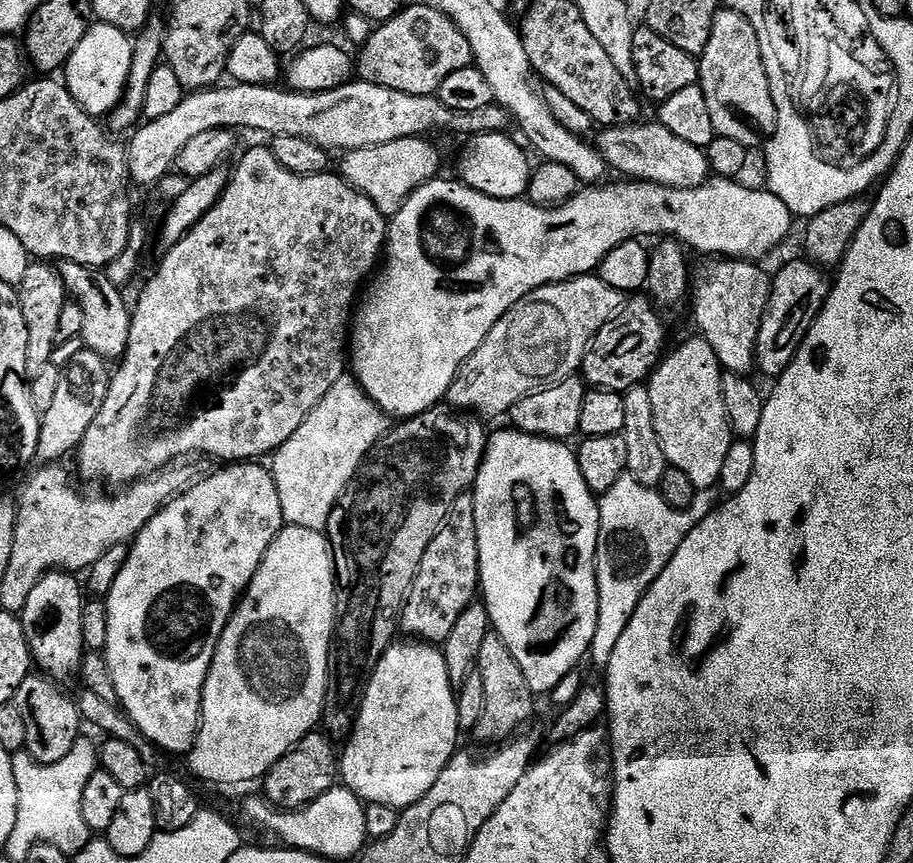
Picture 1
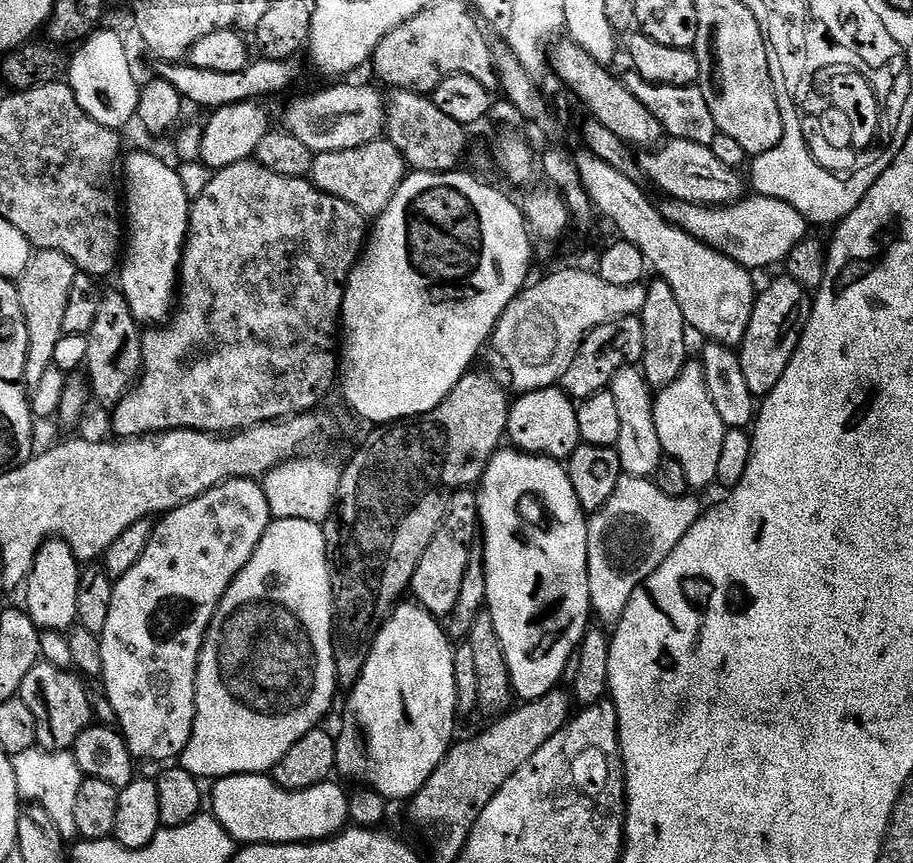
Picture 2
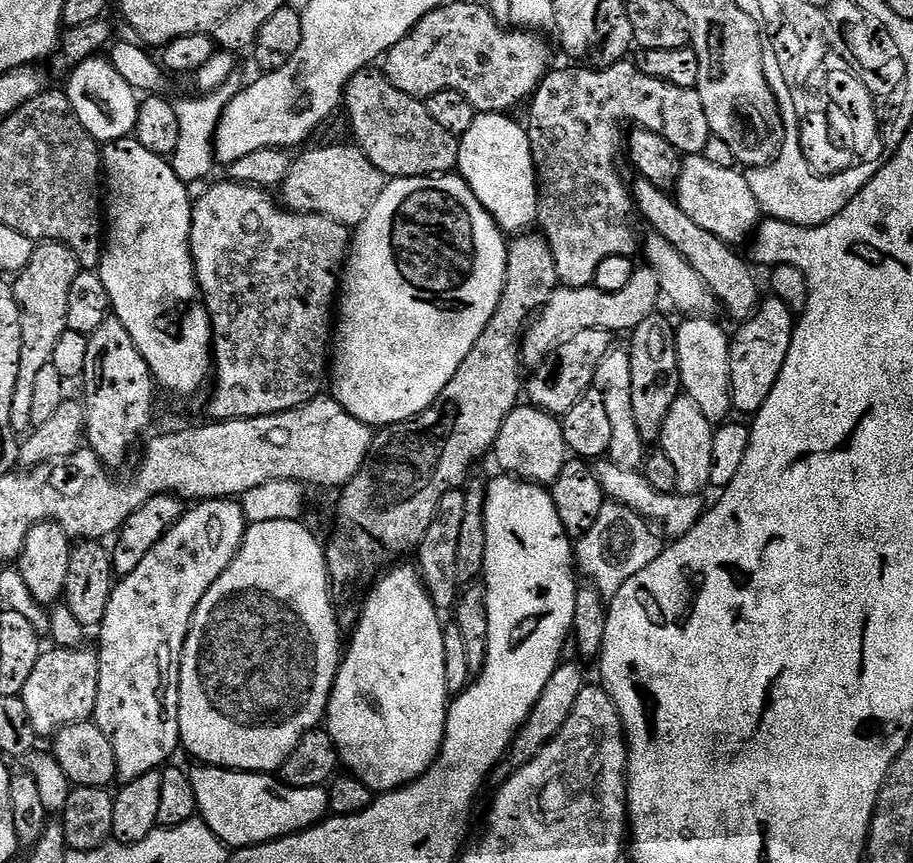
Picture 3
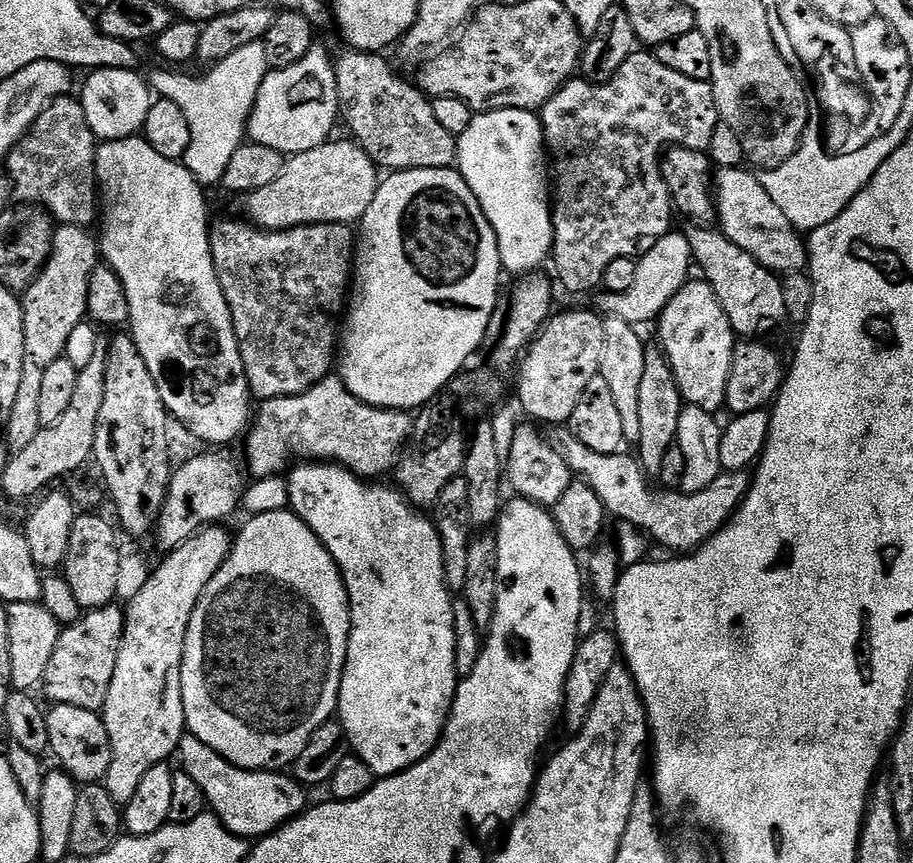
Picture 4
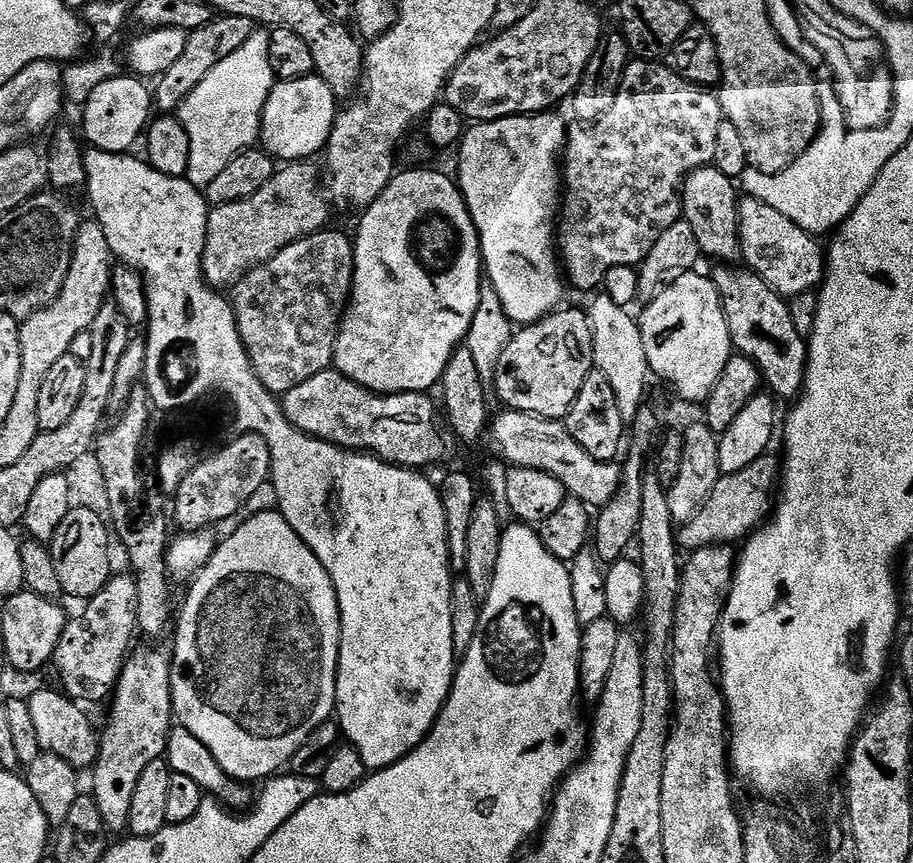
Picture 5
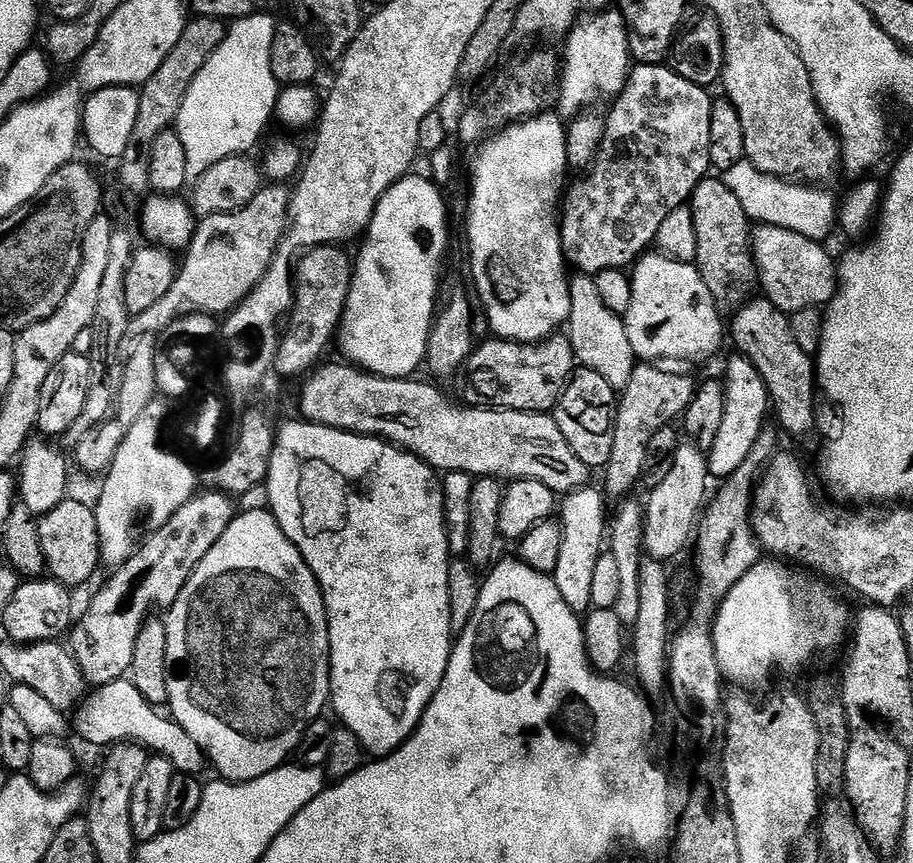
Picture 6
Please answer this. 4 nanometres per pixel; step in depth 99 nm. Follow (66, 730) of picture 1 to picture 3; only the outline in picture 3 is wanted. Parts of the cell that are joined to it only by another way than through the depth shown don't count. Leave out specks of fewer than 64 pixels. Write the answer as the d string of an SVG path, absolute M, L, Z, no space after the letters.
M88 646L61 647L41 651L38 666L26 681L22 693L30 716L34 718L37 737L51 737L66 726L87 721L95 713L100 682L100 658Z

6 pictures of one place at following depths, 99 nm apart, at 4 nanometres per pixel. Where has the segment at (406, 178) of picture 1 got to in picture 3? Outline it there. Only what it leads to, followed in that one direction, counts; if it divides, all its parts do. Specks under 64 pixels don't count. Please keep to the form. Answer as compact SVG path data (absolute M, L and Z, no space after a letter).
M328 144L325 148L312 148L301 160L299 157L293 161L290 174L282 185L282 198L289 209L301 210L306 214L333 216L349 226L359 226L364 221L366 214L370 214L374 202L378 202L386 180L376 161L363 148L349 144Z

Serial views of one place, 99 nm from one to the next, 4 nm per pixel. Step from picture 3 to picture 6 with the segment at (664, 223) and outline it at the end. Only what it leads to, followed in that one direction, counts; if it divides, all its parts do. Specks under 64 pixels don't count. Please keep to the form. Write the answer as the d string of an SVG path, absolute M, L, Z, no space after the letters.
M753 298L731 320L735 351L748 359L765 381L774 418L776 414L775 423L792 436L806 435L816 424L818 381L813 357L808 356L798 342L794 342L789 317L766 298Z

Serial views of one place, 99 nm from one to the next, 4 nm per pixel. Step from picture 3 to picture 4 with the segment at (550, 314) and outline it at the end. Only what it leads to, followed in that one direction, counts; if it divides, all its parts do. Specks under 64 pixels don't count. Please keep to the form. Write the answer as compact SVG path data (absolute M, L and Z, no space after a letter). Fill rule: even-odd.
M669 230L662 238L656 240L656 244L650 251L636 260L638 275L634 277L634 286L625 292L605 291L600 300L599 311L608 316L617 316L622 322L633 326L648 324L655 321L668 303L689 283L688 271L693 271L694 261L690 242L683 231ZM604 311L604 312L603 312Z

